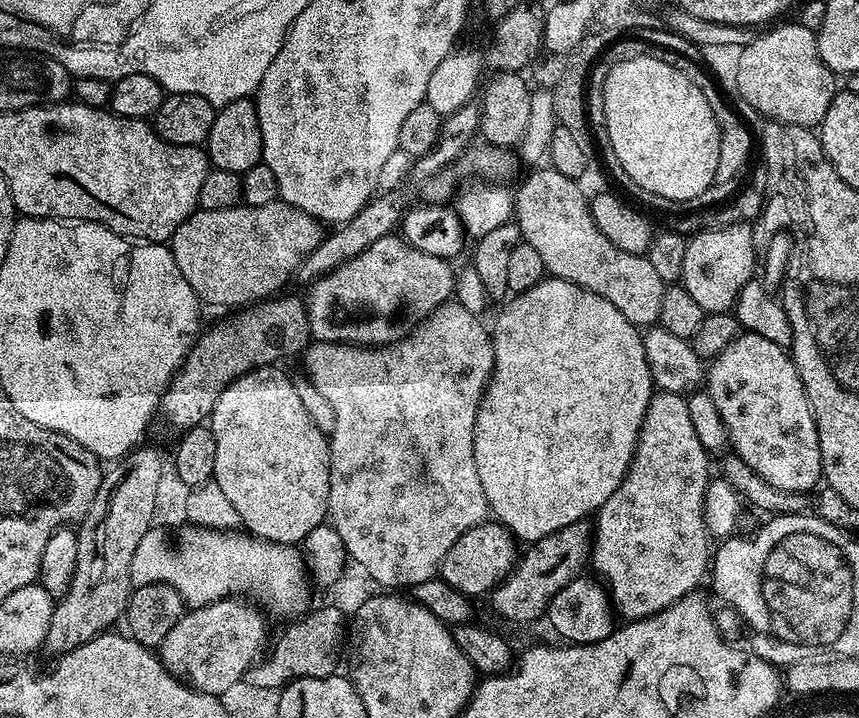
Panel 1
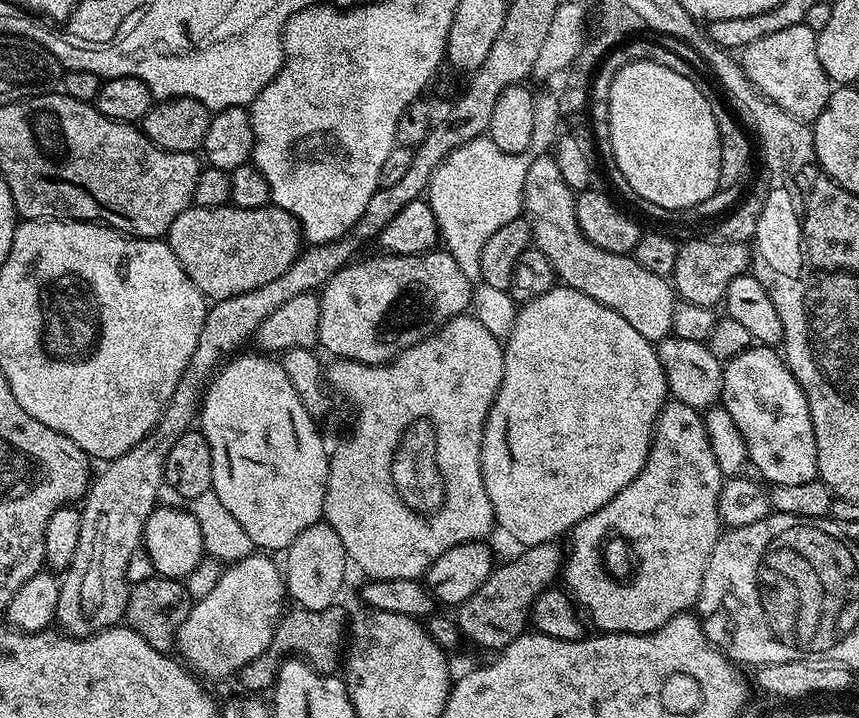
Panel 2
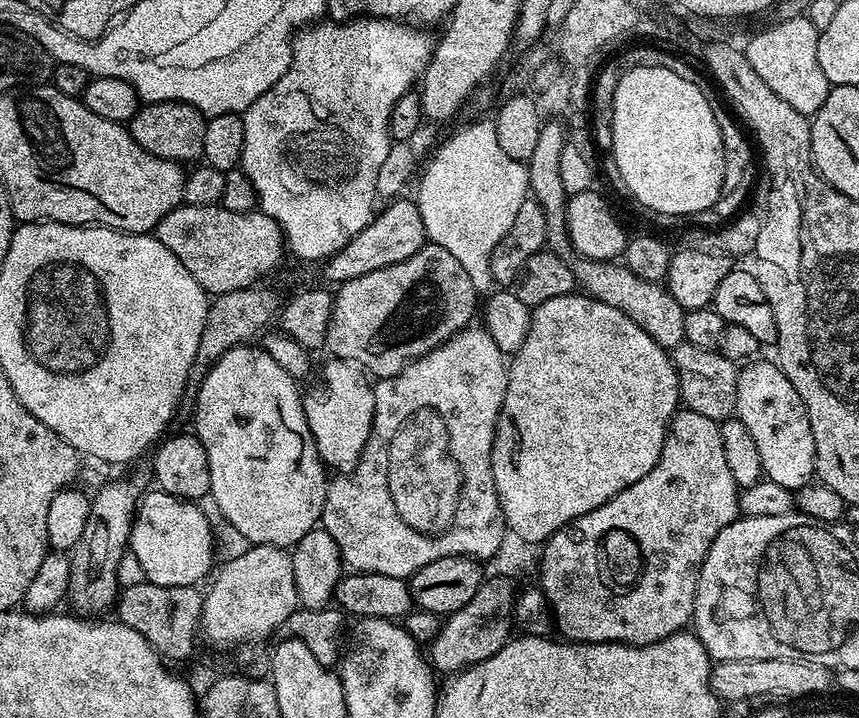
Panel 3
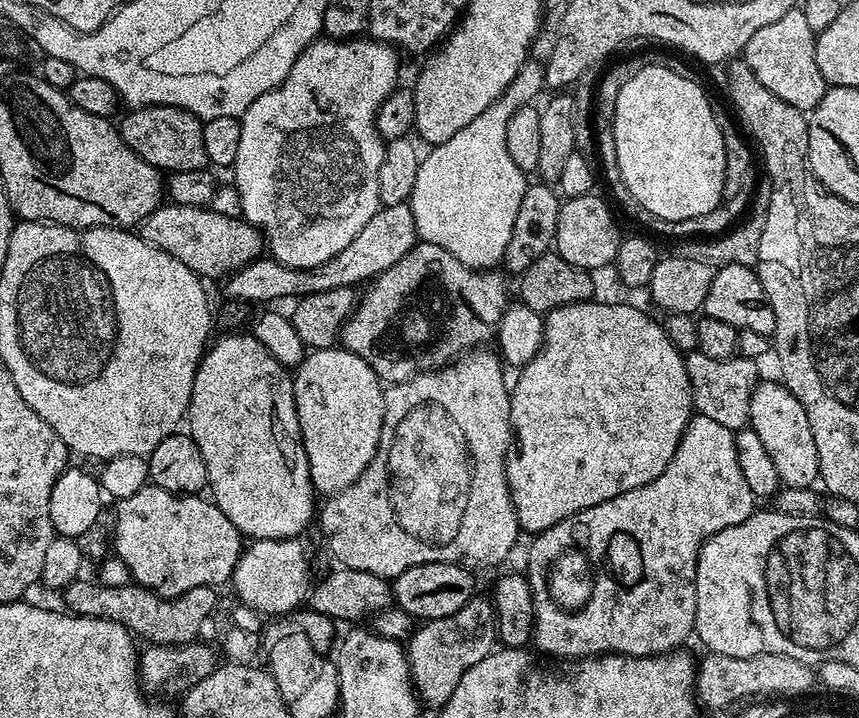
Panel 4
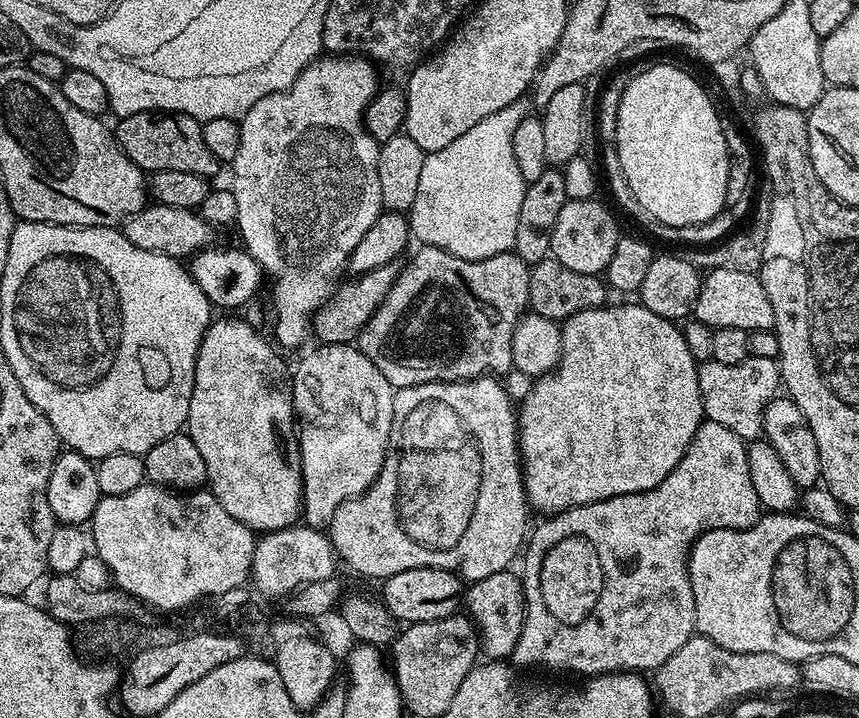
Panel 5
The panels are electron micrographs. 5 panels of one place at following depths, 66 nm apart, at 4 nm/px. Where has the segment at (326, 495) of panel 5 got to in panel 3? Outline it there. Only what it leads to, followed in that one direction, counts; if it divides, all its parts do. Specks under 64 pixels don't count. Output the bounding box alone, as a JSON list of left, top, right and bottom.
[303,358,373,472]

